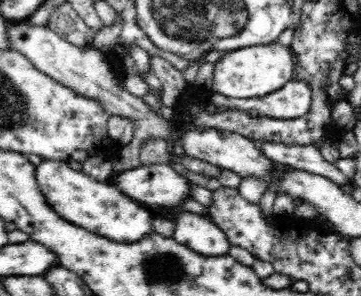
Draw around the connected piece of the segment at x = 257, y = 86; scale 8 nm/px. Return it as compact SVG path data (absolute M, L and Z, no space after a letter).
M278 42L227 52L221 60L215 63L215 77L211 90L225 97L235 97L235 99L265 97L293 80L294 64L291 53L288 47Z

